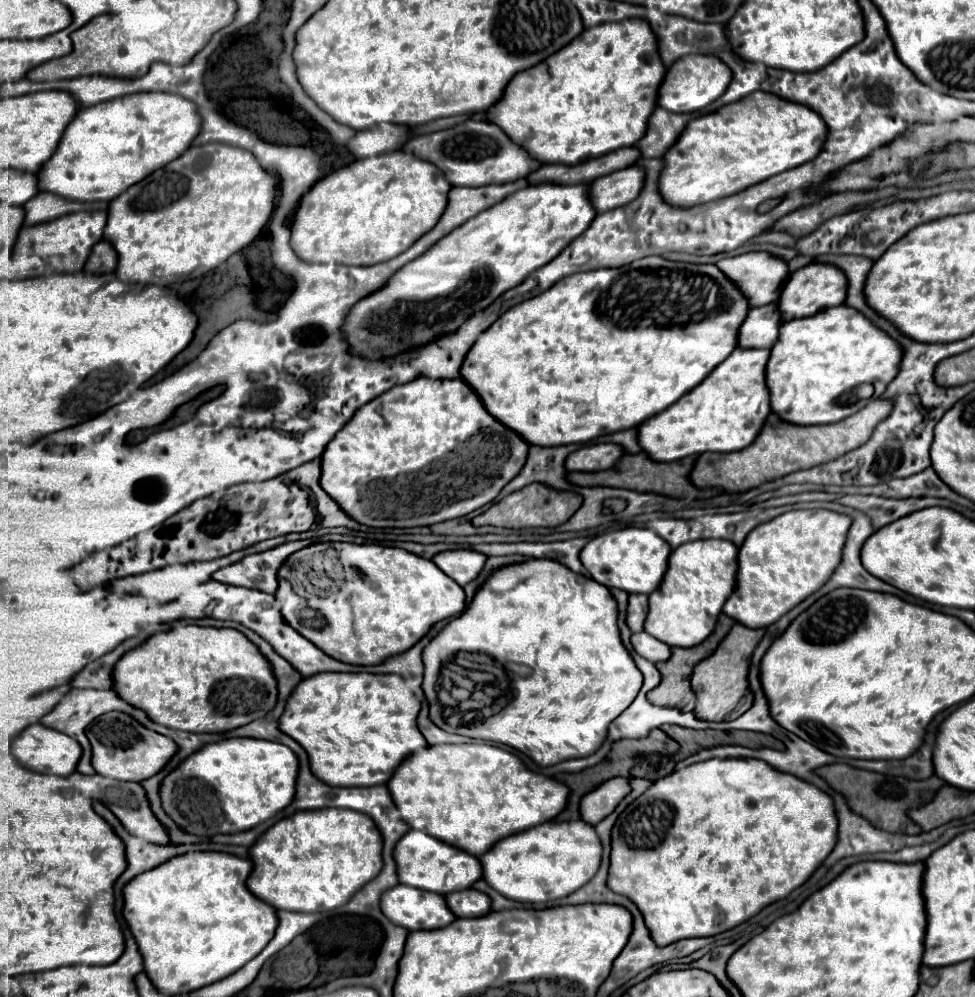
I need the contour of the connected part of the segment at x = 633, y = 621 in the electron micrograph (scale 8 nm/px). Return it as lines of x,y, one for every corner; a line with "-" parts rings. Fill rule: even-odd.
630,594
626,624
630,626
632,632
644,630
646,614
648,614
648,596
646,594

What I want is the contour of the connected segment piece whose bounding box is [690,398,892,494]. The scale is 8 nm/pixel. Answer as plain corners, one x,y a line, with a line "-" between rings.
876,398
876,400
870,400
866,408
852,414
850,418
844,418
834,424
824,424
824,426
794,426
794,424
782,422
776,414
772,414
764,422
760,436
756,436
756,440
748,448
740,452
728,452
728,454
720,454
720,452
700,454
690,472
690,482
696,488
722,488
726,494
732,494
732,492
746,492
764,482
792,474
796,470
808,470
816,464
830,462
862,446
870,438
874,426
882,422
890,414
890,410
892,410
892,402

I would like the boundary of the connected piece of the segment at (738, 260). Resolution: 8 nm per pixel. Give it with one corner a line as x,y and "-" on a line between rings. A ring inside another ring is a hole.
748,252
742,256
724,258
716,266
724,272
724,276
730,276
730,280
740,288
740,292
744,292
744,296
748,296
748,300
752,300
752,308
758,308
758,306
764,306
764,304
776,300
780,296
782,284
788,280
786,262
780,258
774,258
766,252

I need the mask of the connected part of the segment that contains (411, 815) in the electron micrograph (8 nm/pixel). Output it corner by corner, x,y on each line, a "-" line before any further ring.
484,742
426,746
408,756
388,782
400,816
414,828
472,856
482,856
498,840
556,818
568,802
568,786
530,772
524,762

